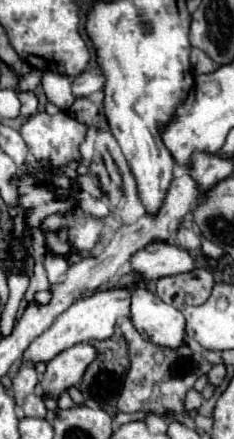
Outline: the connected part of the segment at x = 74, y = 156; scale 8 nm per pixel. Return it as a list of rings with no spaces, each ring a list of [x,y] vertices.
[[[45,111],[35,113],[27,119],[27,123],[21,127],[21,137],[29,147],[29,153],[47,169],[61,169],[65,163],[71,161],[81,161],[81,153],[79,153],[79,145],[85,141],[87,135],[87,125],[79,123],[77,119],[73,119],[73,115],[69,113],[55,113],[49,115]]]

